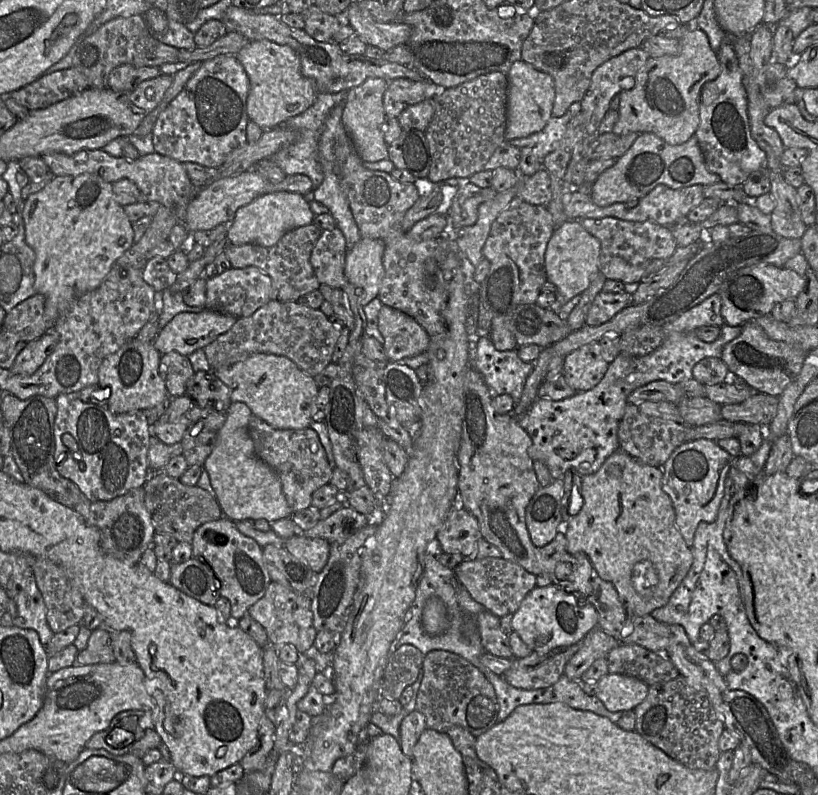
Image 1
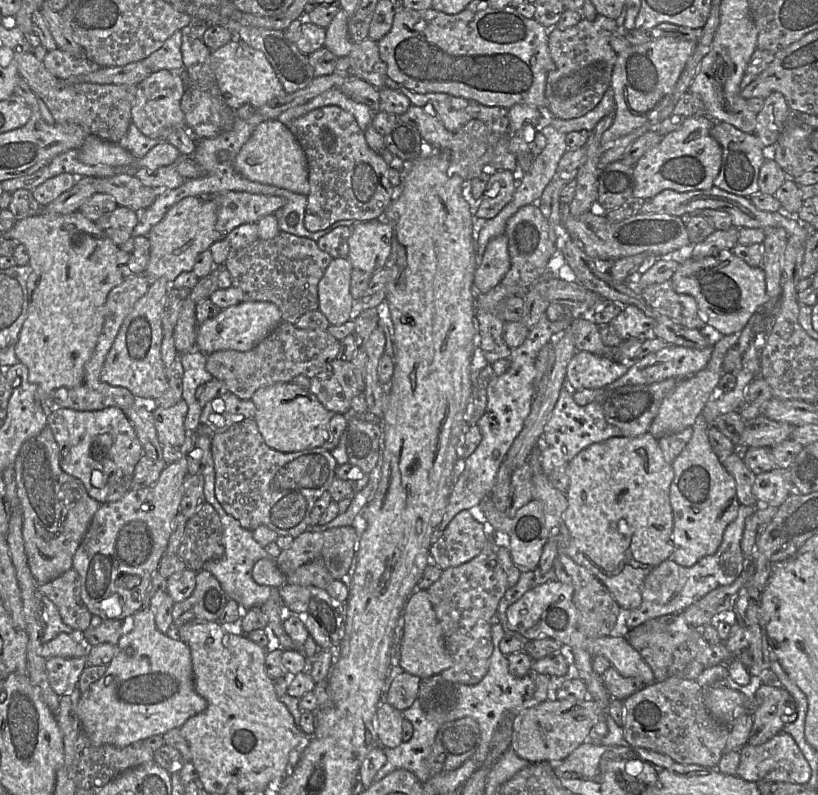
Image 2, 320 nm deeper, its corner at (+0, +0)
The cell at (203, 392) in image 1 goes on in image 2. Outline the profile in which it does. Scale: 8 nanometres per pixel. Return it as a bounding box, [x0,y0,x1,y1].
[200,392,256,434]

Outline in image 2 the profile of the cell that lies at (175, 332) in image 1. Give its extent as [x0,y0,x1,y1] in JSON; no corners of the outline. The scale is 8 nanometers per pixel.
[195,302,282,355]

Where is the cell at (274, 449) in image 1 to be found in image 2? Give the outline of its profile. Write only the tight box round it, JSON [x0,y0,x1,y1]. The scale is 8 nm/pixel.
[211,419,338,538]

